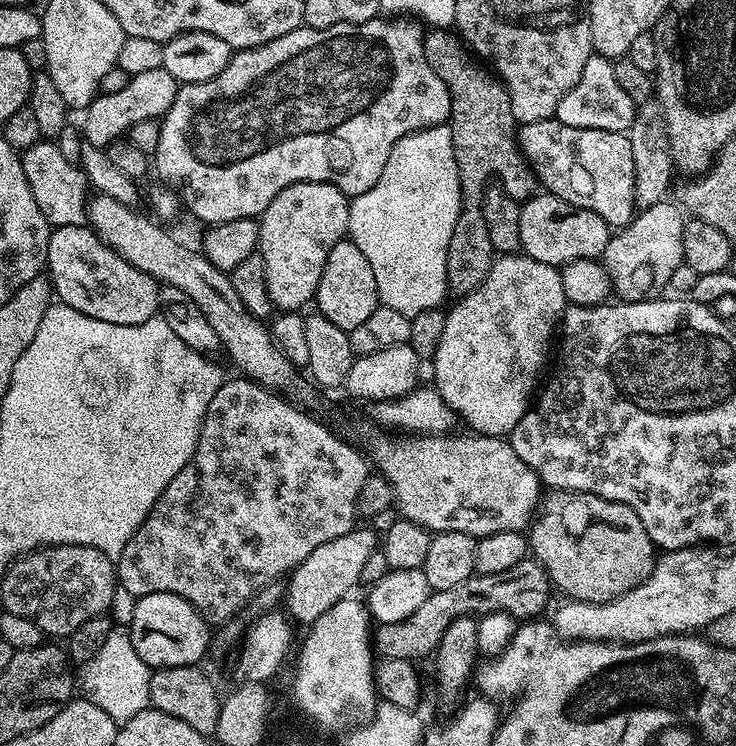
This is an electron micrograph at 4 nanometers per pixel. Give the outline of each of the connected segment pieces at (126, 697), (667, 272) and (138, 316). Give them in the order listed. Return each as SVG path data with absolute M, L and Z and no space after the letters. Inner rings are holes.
M114 630L109 634L101 650L86 664L86 670L88 673L84 676L83 695L94 702L94 706L102 706L102 710L106 710L106 714L110 714L117 725L125 724L134 718L134 714L149 707L152 672L138 656L138 650L134 648L134 642L127 631Z
M665 202L663 204L655 204L649 208L642 208L637 211L636 215L626 225L625 228L619 229L608 240L608 245L602 257L602 263L611 280L611 291L619 297L621 301L626 300L651 300L661 295L660 291L668 288L670 277L674 274L674 270L678 270L678 266L684 263L684 255L682 254L682 234L686 216L683 211L675 203Z
M83 224L49 231L46 275L52 281L52 290L59 303L102 322L134 326L146 322L160 310L161 285L157 280L138 270L138 266L130 266L126 258L101 242L91 227Z

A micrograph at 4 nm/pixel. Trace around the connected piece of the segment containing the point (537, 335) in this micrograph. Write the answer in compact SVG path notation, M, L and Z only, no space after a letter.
M523 254L501 255L499 258L493 259L490 266L490 274L486 274L486 282L482 282L482 286L478 286L473 292L466 296L461 296L455 301L456 305L452 309L447 309L444 325L442 326L442 342L438 342L438 350L434 359L431 361L432 372L436 375L434 387L439 392L441 398L448 403L453 412L461 421L464 420L469 424L473 433L482 436L498 436L507 437L514 430L514 426L518 426L518 422L530 410L530 401L533 399L534 393L537 391L536 379L540 376L540 371L544 368L544 363L548 360L548 343L553 343L554 337L558 332L558 325L564 315L566 301L562 290L562 278L560 277L560 268L550 266L546 262L534 262L534 258Z

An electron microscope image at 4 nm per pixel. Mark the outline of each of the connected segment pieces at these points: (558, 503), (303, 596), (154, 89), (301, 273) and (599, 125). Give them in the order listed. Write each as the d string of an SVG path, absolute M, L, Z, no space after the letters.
M549 491L541 499L526 535L531 555L547 570L553 585L557 589L561 588L565 597L591 604L605 604L634 590L634 586L641 584L654 570L658 559L658 549L650 534L646 534L642 518L638 518L638 514L630 510L630 506L589 492Z
M357 526L350 529L342 538L334 538L331 542L325 542L318 546L318 550L313 550L311 554L306 554L306 558L292 569L287 577L286 583L286 612L297 625L312 625L315 620L330 606L334 606L340 600L349 595L352 587L360 584L362 566L369 560L370 554L378 551L378 537L371 527Z
M163 67L132 76L130 82L126 82L126 87L114 94L97 95L92 105L83 113L83 139L99 149L106 149L113 141L121 139L128 133L137 122L160 120L170 110L177 87L175 78Z
M298 182L286 186L270 206L266 206L263 216L259 217L260 243L258 251L262 262L266 262L266 290L273 305L280 312L295 312L303 309L303 304L313 303L322 270L326 270L326 258L339 240L348 236L348 209L350 200L338 186L326 182Z
M592 55L586 58L586 67L582 69L582 78L558 102L558 110L555 119L560 120L566 126L574 126L582 130L610 130L611 132L627 133L628 127L636 117L637 101L622 90L621 83L614 74L613 61L605 56Z

